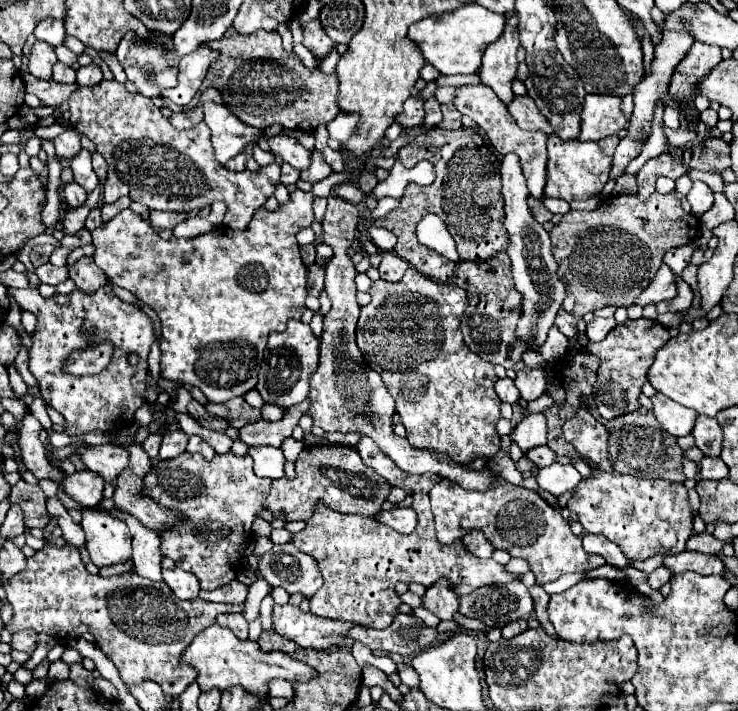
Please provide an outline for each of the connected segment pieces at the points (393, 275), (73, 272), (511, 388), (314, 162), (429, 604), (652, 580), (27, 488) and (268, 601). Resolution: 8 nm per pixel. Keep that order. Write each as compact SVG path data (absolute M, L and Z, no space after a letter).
M383 252L381 254L381 264L379 264L381 280L399 282L403 278L403 274L405 274L407 268L409 268L409 264L405 260L401 260L395 252Z
M83 256L79 258L71 268L69 268L69 278L77 284L79 290L83 292L95 292L99 286L105 284L107 276L101 272L101 268L97 268L97 264L89 258Z
M501 378L501 380L497 380L495 392L497 392L497 396L499 396L503 402L509 402L509 404L513 404L513 402L519 400L519 392L517 392L517 388L515 388L515 384L513 384L511 378Z
M313 150L311 152L311 164L307 170L301 172L301 180L307 180L307 182L319 182L323 178L327 178L329 174L333 172L333 168L325 162L323 154L319 150Z
M441 578L437 584L427 588L427 594L423 596L423 604L435 616L439 616L439 620L453 620L453 616L459 612L457 608L459 598L461 596L453 592L453 586L449 584L449 580Z
M659 566L659 568L655 568L655 570L649 574L649 584L651 584L651 588L659 590L665 582L669 582L671 576L673 576L673 574L671 574L665 566Z
M19 480L9 494L11 504L19 504L25 516L25 528L45 528L49 514L45 508L45 494L39 486L31 486L25 480Z
M268 594L261 602L260 618L263 630L270 630L272 628L272 612L274 604L275 602L271 594Z

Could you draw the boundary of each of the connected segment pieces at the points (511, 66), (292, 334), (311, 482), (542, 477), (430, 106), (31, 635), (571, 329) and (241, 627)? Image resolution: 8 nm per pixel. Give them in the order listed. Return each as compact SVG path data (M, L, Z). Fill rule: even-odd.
M511 16L505 24L505 32L501 34L501 38L495 44L487 46L479 72L481 84L493 88L493 92L505 104L515 98L511 84L517 78L517 48L517 18Z
M289 320L285 332L271 332L257 382L257 390L261 392L263 400L281 408L301 404L309 394L309 376L315 372L317 360L319 340L309 324L303 324L301 320Z
M305 446L295 462L295 480L279 478L273 480L271 494L265 500L265 508L281 520L309 520L313 516L317 502L333 508L343 514L359 514L359 516L375 516L381 510L391 486L377 474L373 468L365 466L359 452L353 446Z
M551 464L545 468L539 468L537 482L543 490L551 492L553 496L561 496L567 490L573 490L581 482L581 474L571 464Z
M429 98L425 102L425 122L419 126L421 130L429 130L429 128L435 128L439 122L443 120L441 116L441 110L439 110L439 102L435 98Z
M29 630L15 632L11 642L13 642L15 650L23 650L23 652L27 652L27 654L33 654L35 642L37 642L37 632L29 632Z
M561 308L561 312L557 312L555 324L569 340L573 340L577 336L577 318L571 312L567 312L565 308Z
M221 614L217 616L217 624L227 626L237 638L247 640L247 620L241 614Z

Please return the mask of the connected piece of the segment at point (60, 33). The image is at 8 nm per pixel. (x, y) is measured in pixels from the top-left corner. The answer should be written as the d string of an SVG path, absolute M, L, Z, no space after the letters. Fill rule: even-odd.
M43 20L37 24L33 34L37 36L37 40L43 40L51 46L59 46L59 44L63 44L63 40L67 36L65 34L65 22L63 20Z

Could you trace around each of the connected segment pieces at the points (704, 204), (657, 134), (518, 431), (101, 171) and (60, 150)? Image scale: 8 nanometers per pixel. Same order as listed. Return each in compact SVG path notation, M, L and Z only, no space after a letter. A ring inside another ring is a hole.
M695 180L693 188L687 194L687 200L689 200L691 208L693 208L693 214L701 216L701 214L705 214L713 206L713 192L709 190L707 184Z
M657 102L655 110L653 110L651 134L649 134L649 138L645 140L641 154L625 166L625 174L635 174L635 172L641 168L641 164L645 164L649 158L655 158L655 156L663 154L663 152L667 150L667 146L669 146L669 142L667 142L667 136L665 136L665 132L663 132L663 104Z
M529 414L525 416L513 430L511 440L523 450L529 452L531 448L547 444L547 426L543 414Z
M93 152L93 170L101 182L107 178L107 162L99 152Z
M63 124L63 132L53 140L57 156L73 158L81 150L81 132L73 124Z

